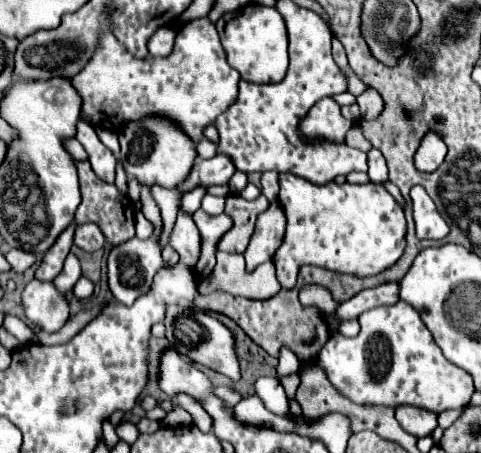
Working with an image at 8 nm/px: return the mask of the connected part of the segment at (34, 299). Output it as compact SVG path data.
M30 281L22 293L24 311L34 329L58 331L70 317L66 297L54 287L52 281Z

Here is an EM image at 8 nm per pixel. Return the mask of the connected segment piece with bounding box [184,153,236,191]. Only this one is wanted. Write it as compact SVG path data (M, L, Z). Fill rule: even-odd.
M218 153L212 159L200 159L196 161L188 181L184 183L184 191L194 189L196 185L226 185L234 173L236 167L224 153Z

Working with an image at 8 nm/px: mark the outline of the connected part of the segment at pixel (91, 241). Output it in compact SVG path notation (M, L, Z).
M86 223L86 225L80 225L76 229L76 235L74 235L74 243L82 249L82 251L98 251L98 249L104 249L106 247L106 237L102 235L100 227L96 223Z

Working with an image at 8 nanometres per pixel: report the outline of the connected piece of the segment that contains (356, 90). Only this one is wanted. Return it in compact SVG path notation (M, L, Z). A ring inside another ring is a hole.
M344 67L344 73L348 75L348 91L350 93L354 93L354 95L360 95L360 93L364 93L366 89L368 89L368 85L364 85L348 67Z

